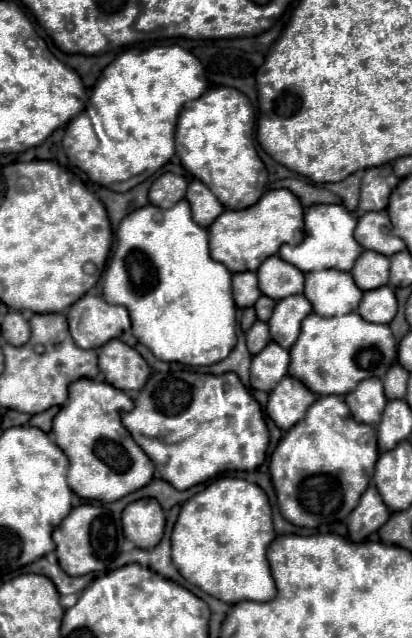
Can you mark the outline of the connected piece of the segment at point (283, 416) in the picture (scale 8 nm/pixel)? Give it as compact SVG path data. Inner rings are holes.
M286 375L270 393L266 413L282 431L288 431L300 419L304 419L308 407L314 401L316 401L316 395L308 391L308 387L304 387L298 379Z

